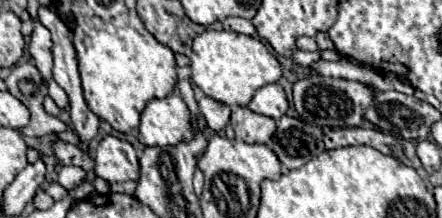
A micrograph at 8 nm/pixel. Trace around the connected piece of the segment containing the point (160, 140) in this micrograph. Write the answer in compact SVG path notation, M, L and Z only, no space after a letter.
M172 93L164 99L152 99L142 111L138 141L144 145L168 147L190 143L196 137L192 115L180 95Z

